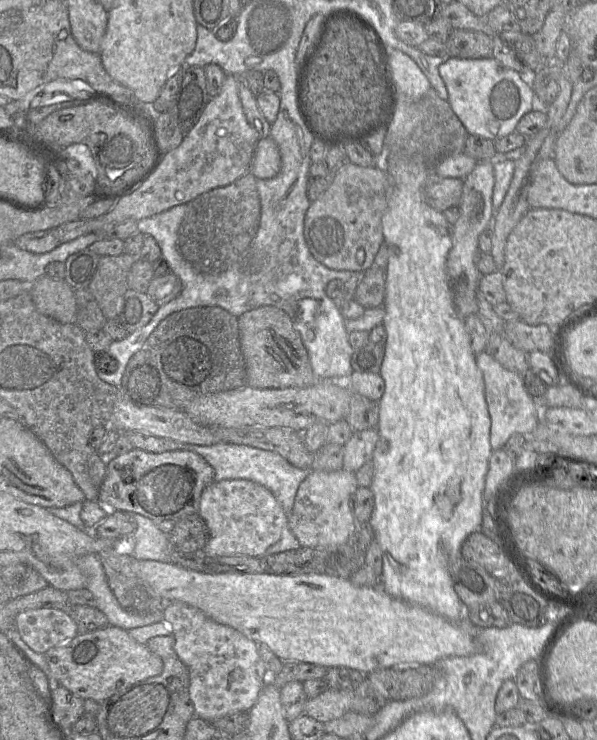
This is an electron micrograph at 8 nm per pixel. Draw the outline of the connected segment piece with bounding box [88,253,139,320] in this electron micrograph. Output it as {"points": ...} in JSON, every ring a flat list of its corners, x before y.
{"points":[[128,254,100,256,88,291,96,299,105,318,117,319,124,295,128,290,127,276,133,263,139,260]]}

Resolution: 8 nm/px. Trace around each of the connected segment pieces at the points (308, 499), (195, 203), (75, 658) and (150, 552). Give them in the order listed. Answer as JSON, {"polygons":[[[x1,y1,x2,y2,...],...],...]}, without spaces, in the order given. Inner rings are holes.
{"polygons":[[[340,469,325,472,310,470,307,477,298,487,294,506,288,516,288,527,293,532,302,547,316,548,348,543,355,527,355,517,352,511,352,497,358,488,355,473]],[[251,172,230,185,206,192,186,204,188,212,178,231,177,247,195,271,218,275,246,261,261,218,257,178]],[[108,625,86,634,78,634,69,643,45,653,52,685,62,685,82,699,104,701,125,688,161,674,162,659,119,627]],[[134,512,132,514,137,524,133,534,135,539,133,558,170,563,171,543,168,541,167,534,162,532,151,519]]]}

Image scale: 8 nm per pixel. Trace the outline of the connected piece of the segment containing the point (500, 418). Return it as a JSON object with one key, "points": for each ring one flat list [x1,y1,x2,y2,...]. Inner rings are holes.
{"points":[[486,351,475,355,475,361,484,380,485,400,491,420,490,444,492,450,501,449,512,434,532,436,540,422,541,410,525,389,522,376,504,368]]}

